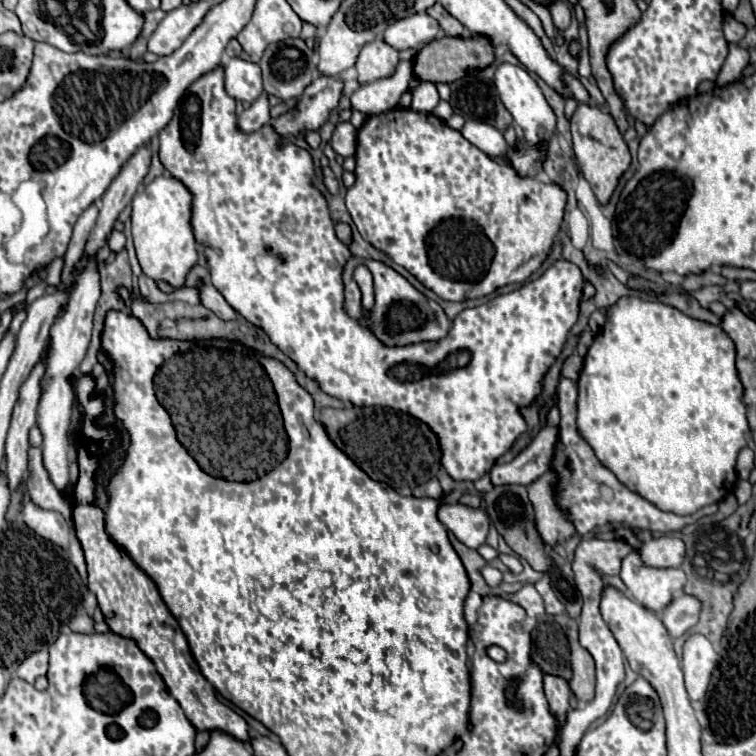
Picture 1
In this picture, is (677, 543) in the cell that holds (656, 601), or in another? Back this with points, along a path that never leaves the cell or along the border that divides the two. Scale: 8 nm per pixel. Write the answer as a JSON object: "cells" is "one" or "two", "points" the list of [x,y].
{"cells":"two","points":[[644,541],[644,544],[642,545],[640,551],[640,555],[642,561],[647,566],[654,566],[655,568],[681,567]]}

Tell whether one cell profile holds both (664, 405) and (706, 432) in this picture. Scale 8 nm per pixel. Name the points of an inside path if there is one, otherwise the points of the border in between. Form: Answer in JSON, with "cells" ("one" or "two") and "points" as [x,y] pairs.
{"cells":"one","points":[[689,444]]}

